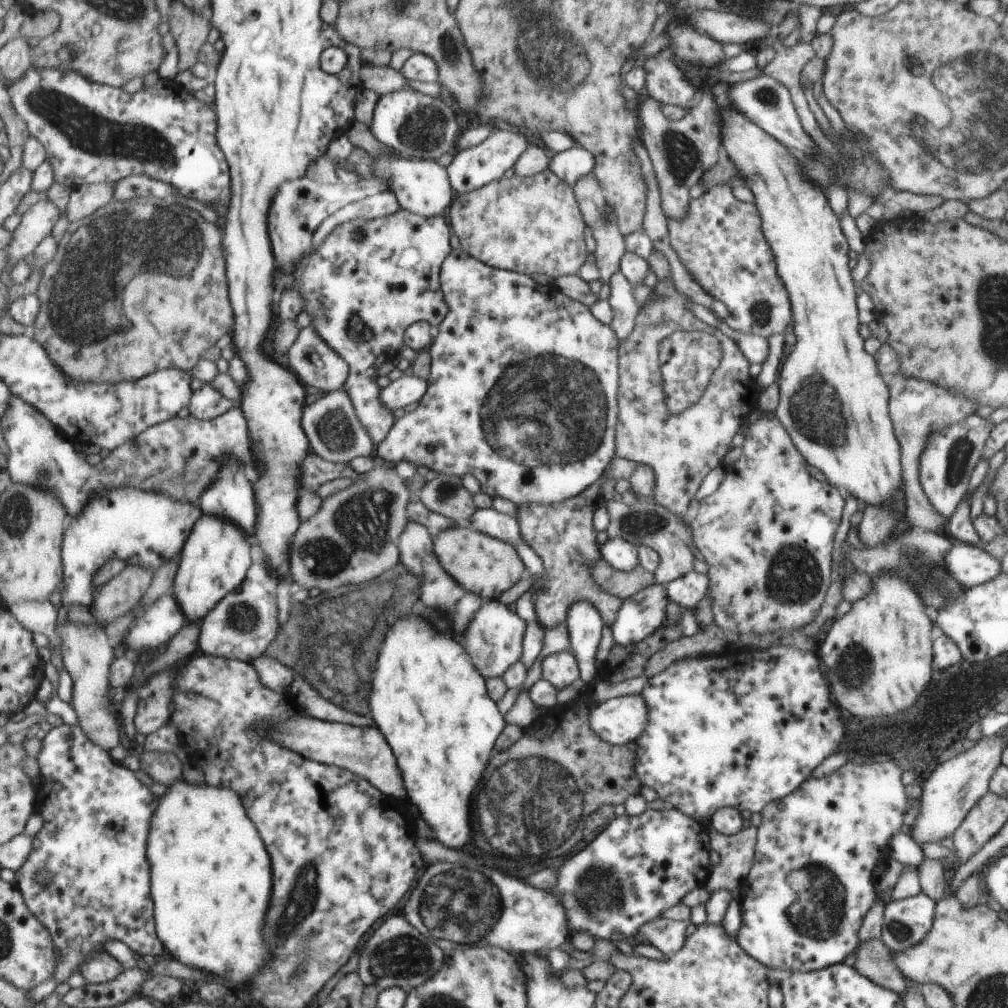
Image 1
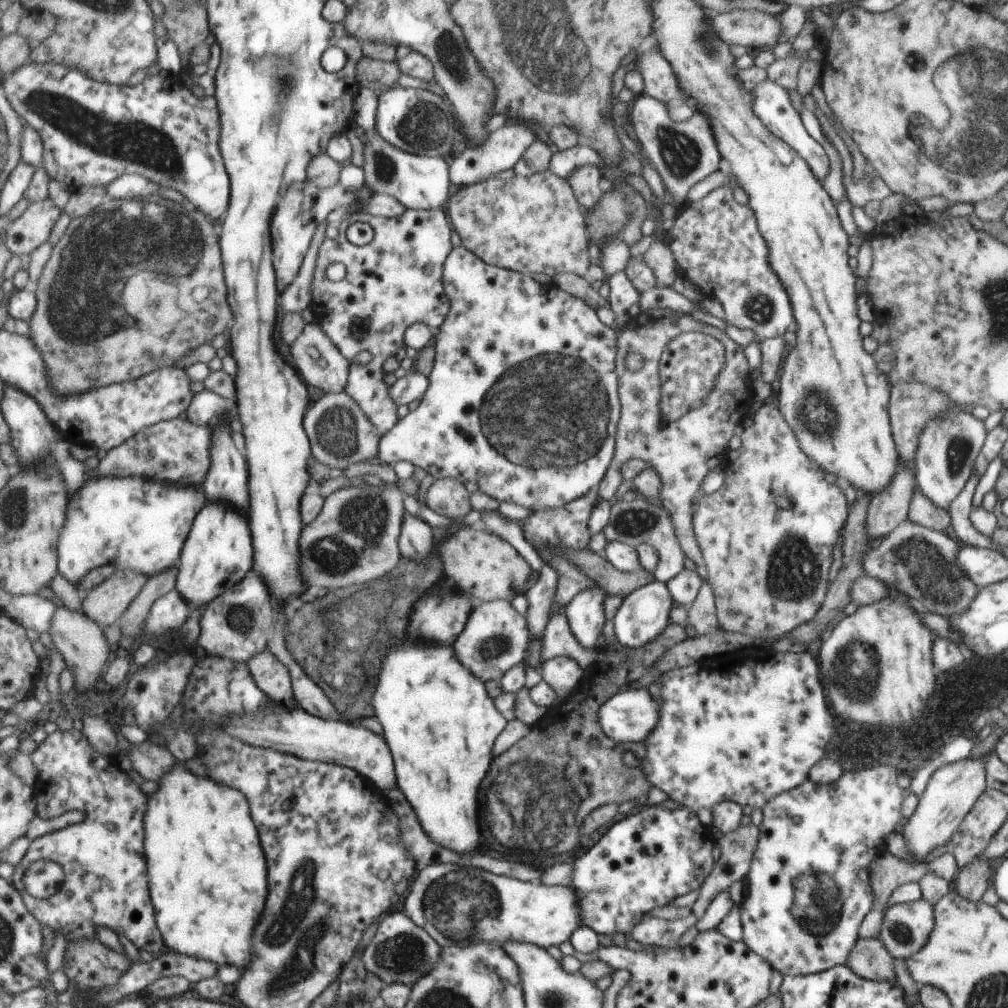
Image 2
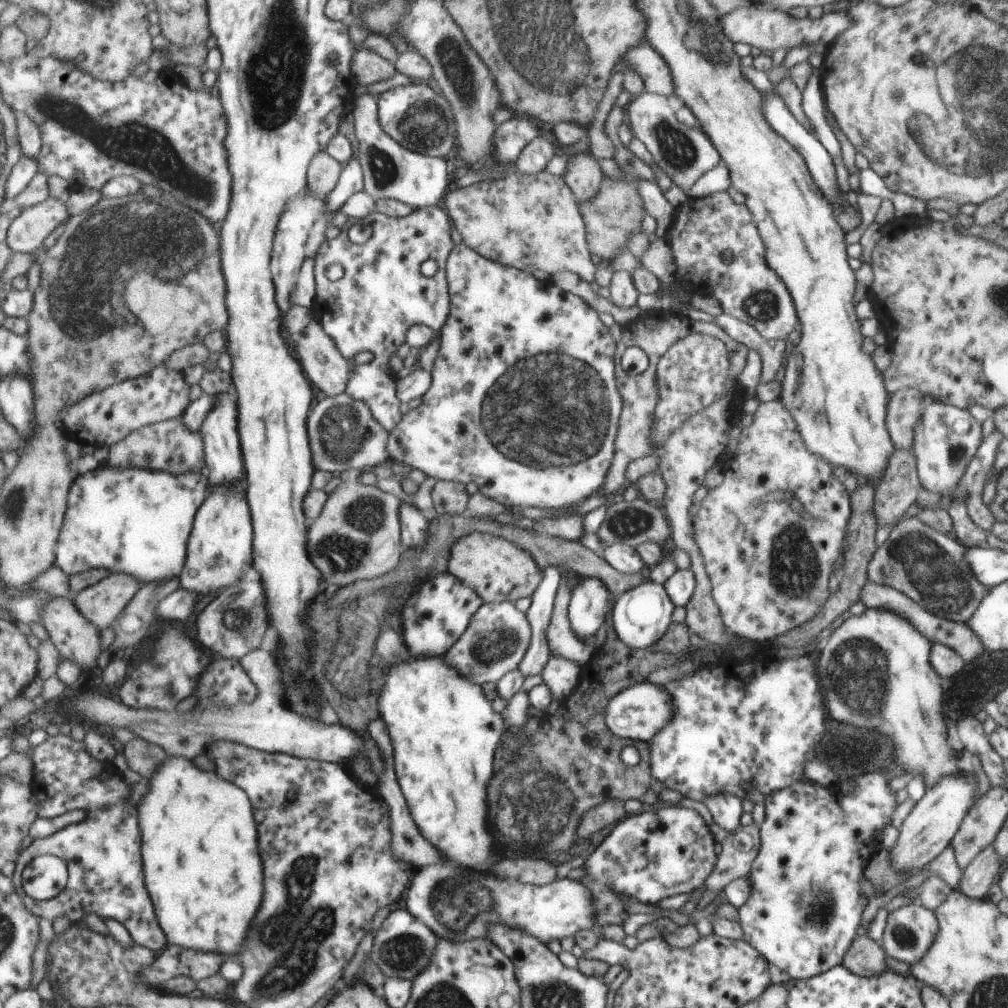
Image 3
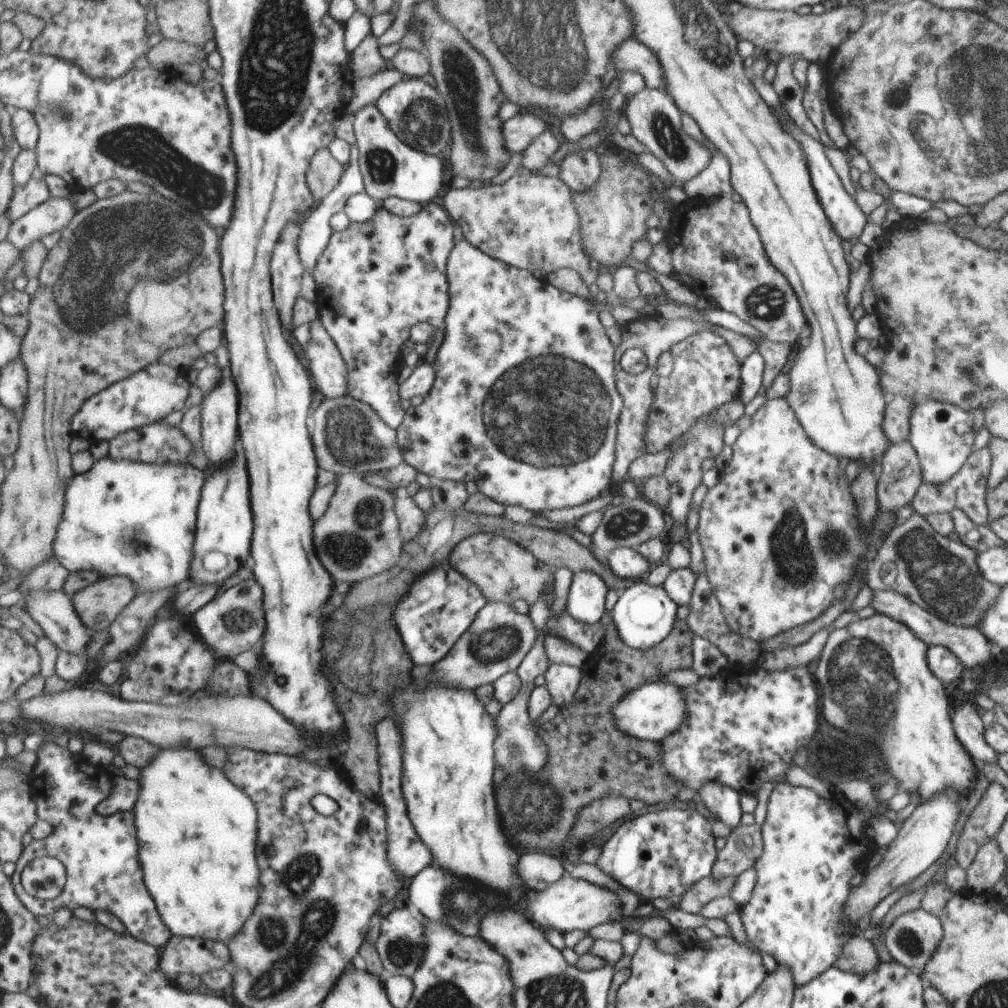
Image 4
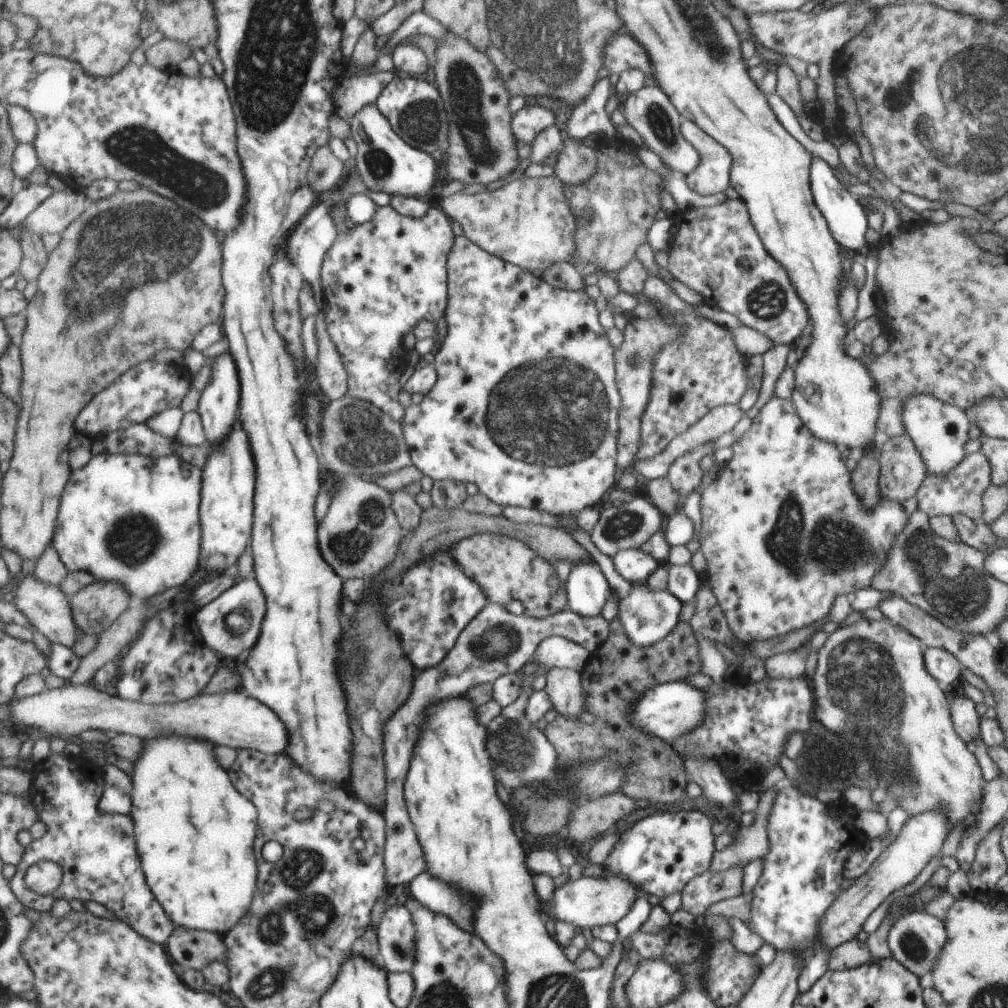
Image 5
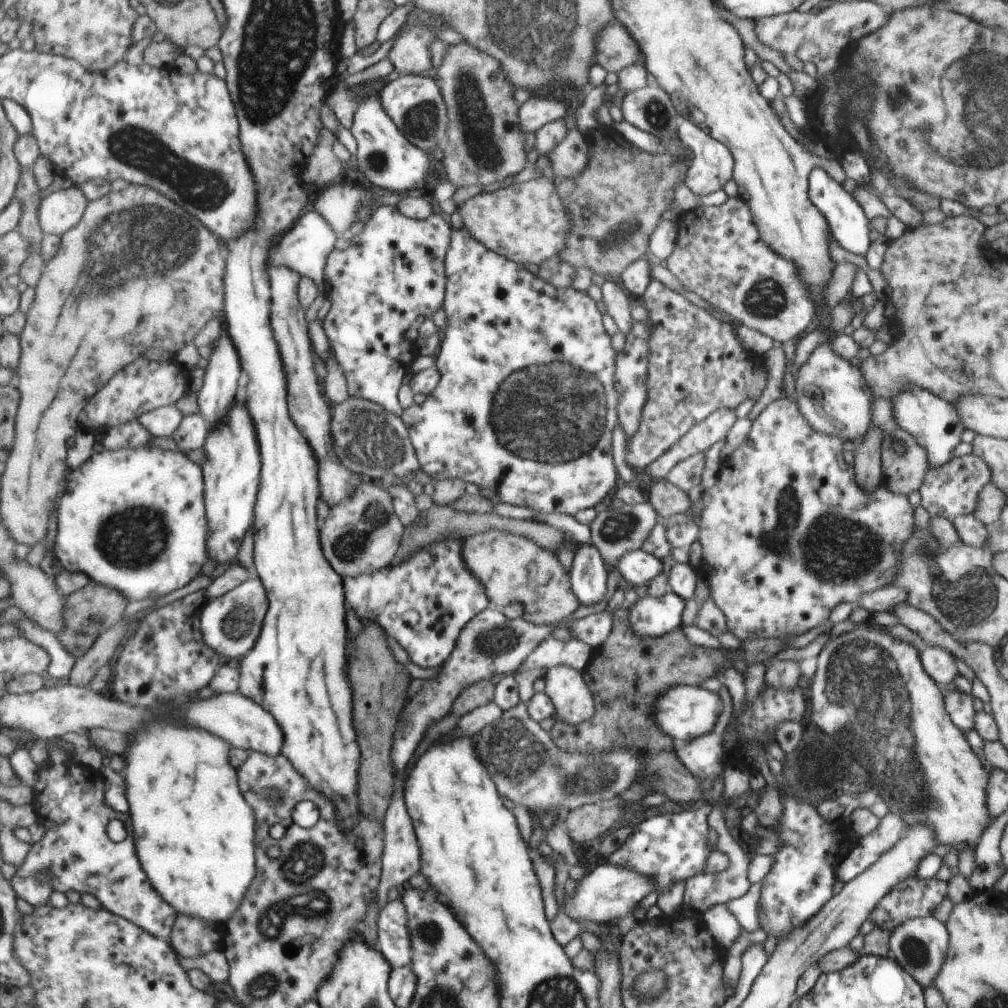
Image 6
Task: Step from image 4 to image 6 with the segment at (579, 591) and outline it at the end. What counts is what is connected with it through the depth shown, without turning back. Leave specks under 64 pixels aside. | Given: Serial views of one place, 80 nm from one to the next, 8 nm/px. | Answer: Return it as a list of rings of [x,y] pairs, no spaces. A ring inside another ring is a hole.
[[[590,542],[575,544],[568,576],[580,606],[595,604],[604,595],[607,573],[599,551]]]

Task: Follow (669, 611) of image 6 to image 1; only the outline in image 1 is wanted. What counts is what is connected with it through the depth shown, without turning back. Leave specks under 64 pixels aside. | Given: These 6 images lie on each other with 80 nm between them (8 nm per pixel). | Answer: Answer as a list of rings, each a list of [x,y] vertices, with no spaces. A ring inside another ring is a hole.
[[[655,582],[624,599],[616,612],[614,622],[610,624],[615,646],[627,647],[635,643],[641,643],[650,634],[653,634],[656,628],[663,626],[666,620],[667,599],[665,588]]]

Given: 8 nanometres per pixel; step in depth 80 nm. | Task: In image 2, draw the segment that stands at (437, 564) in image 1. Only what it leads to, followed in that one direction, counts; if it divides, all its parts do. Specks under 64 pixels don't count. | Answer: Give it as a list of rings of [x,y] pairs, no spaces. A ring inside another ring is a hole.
[[[406,512],[400,536],[400,549],[403,557],[423,562],[424,556],[437,549],[438,541],[435,540],[433,530],[427,522]]]

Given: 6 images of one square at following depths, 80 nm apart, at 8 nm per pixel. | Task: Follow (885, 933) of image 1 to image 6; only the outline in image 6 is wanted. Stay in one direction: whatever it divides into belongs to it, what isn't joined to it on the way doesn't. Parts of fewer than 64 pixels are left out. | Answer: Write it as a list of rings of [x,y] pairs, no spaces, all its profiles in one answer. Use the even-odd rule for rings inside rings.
[[[929,914],[929,916],[906,920],[889,935],[888,949],[891,950],[897,964],[900,964],[918,985],[923,988],[932,986],[948,952],[947,925],[940,923]]]

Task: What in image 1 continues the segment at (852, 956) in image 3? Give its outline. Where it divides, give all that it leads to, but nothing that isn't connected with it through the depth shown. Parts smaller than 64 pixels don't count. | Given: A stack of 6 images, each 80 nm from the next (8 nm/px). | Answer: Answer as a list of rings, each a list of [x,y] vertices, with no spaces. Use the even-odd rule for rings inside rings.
[[[880,939],[858,943],[854,952],[853,967],[861,976],[883,988],[892,989],[900,996],[906,991],[905,978],[894,965],[890,950]]]

